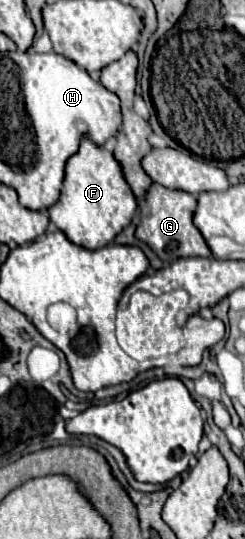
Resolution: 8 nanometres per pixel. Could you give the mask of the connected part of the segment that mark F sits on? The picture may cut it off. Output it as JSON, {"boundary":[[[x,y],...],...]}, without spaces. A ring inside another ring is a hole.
{"boundary":[[[89,140],[81,142],[81,148],[75,156],[69,158],[67,168],[65,168],[65,180],[63,180],[63,190],[61,196],[57,200],[57,204],[53,204],[49,208],[49,220],[77,246],[83,246],[87,250],[97,250],[103,248],[107,244],[113,242],[113,238],[125,228],[129,226],[129,222],[133,220],[137,212],[137,200],[131,192],[131,188],[127,186],[121,166],[119,162],[115,162],[113,154],[107,148],[99,148]]]}

